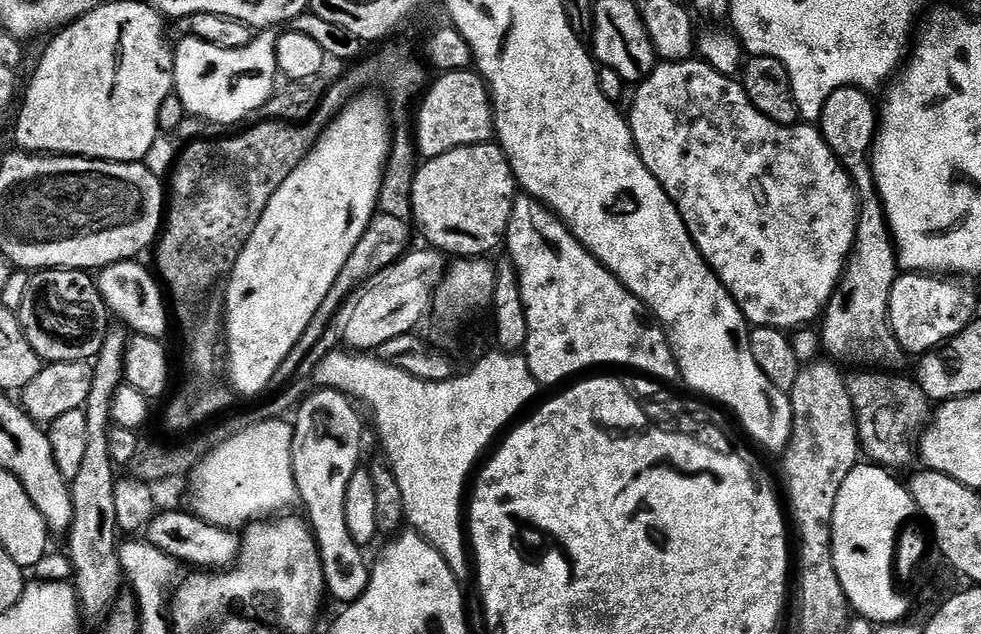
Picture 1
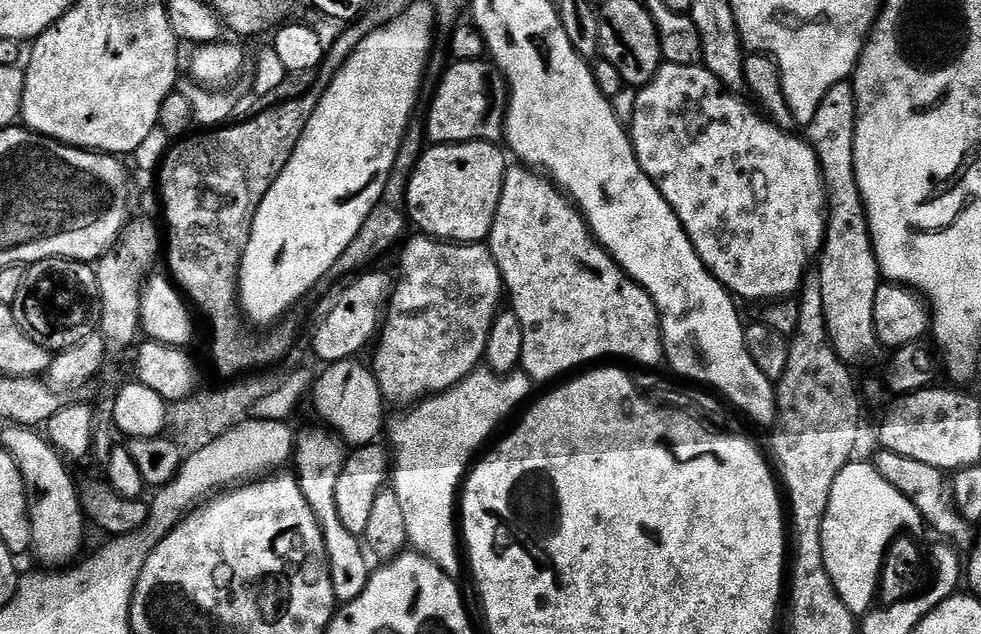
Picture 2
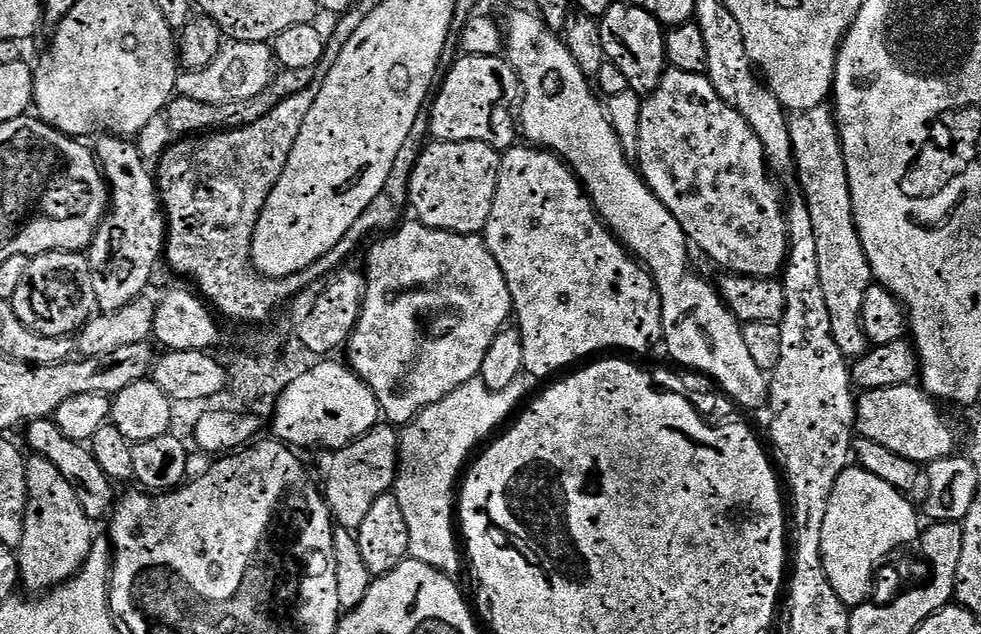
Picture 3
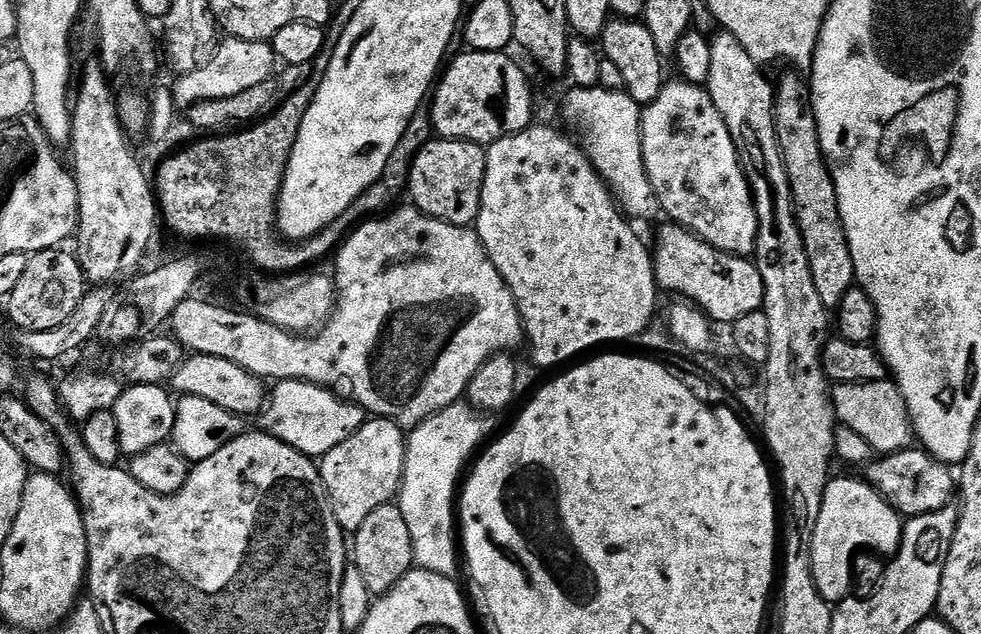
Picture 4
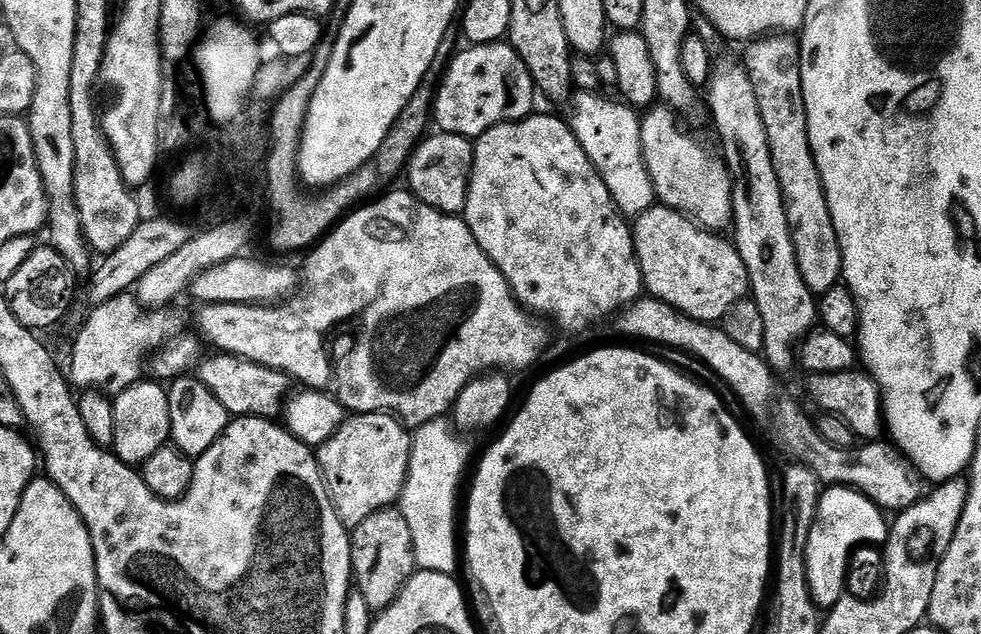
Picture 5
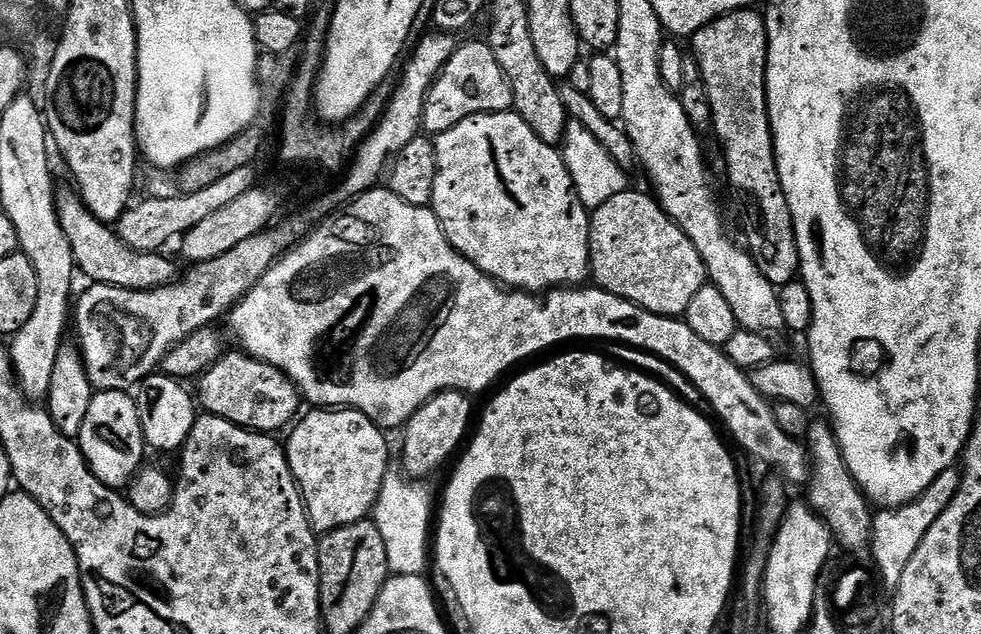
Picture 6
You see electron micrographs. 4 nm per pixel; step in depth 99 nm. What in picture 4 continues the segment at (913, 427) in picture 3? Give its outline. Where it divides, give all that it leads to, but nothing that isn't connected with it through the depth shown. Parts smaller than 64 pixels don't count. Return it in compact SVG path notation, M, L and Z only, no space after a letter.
M885 378L869 382L837 383L833 387L833 404L837 421L866 438L875 453L887 454L913 447L912 420L895 381Z

